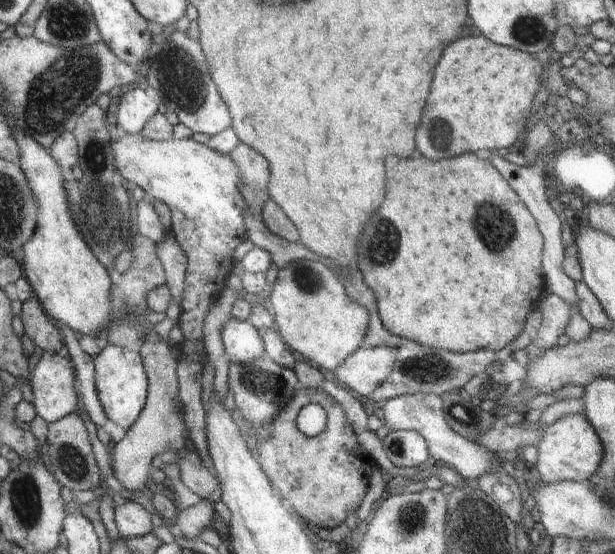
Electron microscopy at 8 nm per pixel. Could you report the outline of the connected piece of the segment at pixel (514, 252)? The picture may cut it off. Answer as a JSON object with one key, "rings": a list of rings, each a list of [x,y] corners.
{"rings":[[[464,153],[464,155],[452,157],[452,159],[442,159],[442,161],[428,161],[426,157],[418,157],[418,159],[386,157],[384,201],[382,201],[378,213],[374,213],[370,217],[362,237],[364,239],[360,239],[360,245],[358,245],[358,267],[364,273],[366,285],[376,295],[377,308],[384,327],[395,336],[415,341],[421,346],[426,345],[458,353],[473,352],[479,349],[498,351],[506,347],[510,341],[514,341],[519,333],[524,331],[528,311],[538,307],[542,293],[547,290],[544,287],[545,280],[541,266],[544,238],[534,216],[520,196],[510,187],[510,184],[500,177],[500,172],[494,169],[489,160],[484,161],[475,153]]]}

